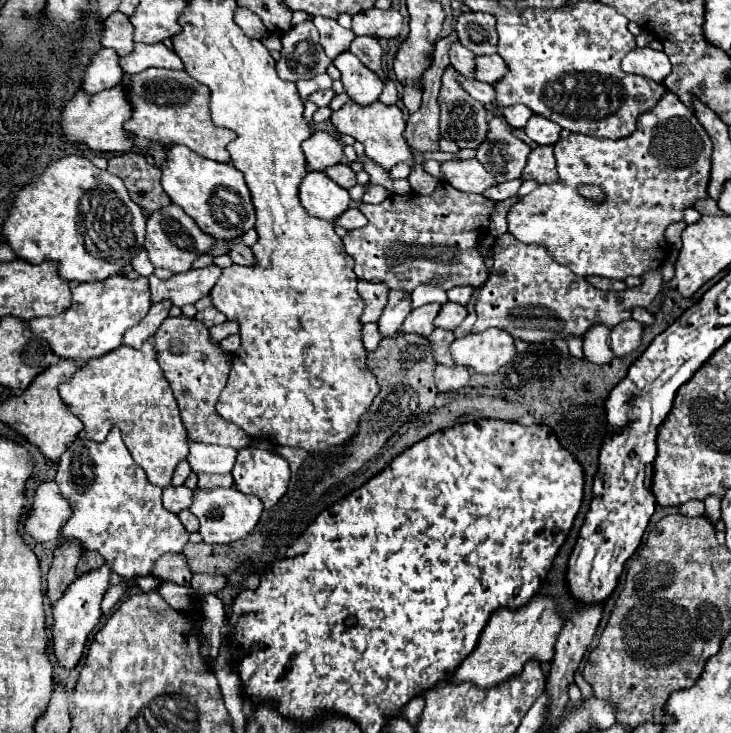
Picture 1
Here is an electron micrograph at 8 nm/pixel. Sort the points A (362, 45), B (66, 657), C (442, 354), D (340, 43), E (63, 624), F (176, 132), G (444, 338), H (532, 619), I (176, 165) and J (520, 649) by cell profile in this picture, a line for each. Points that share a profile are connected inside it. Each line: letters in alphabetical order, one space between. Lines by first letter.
A
B E
C G
D
F
H J
I

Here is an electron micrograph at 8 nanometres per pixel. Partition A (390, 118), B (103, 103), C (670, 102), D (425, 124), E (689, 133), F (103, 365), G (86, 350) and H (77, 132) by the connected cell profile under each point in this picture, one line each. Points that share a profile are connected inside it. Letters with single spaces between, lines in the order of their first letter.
A
B H
C E
D
F
G

